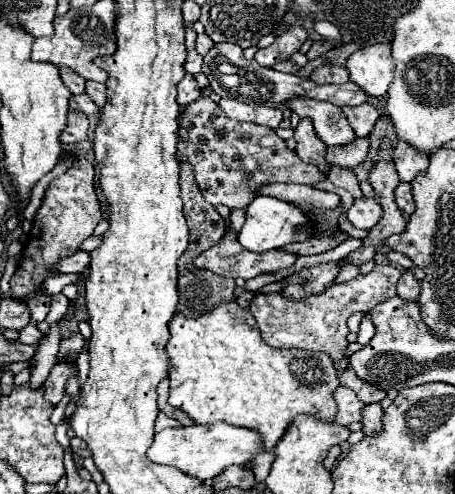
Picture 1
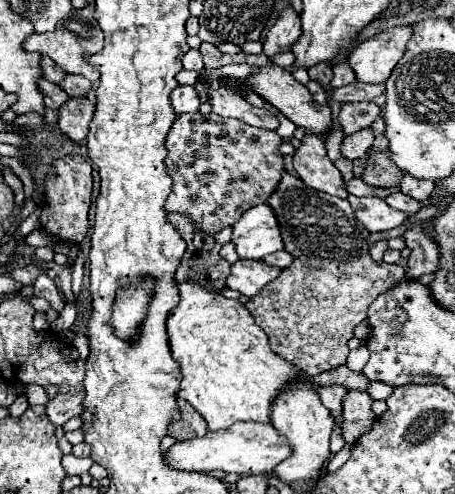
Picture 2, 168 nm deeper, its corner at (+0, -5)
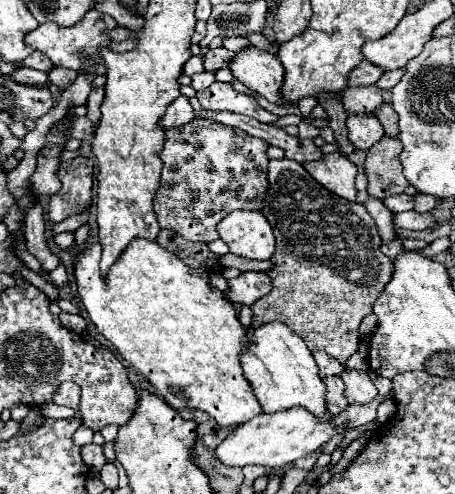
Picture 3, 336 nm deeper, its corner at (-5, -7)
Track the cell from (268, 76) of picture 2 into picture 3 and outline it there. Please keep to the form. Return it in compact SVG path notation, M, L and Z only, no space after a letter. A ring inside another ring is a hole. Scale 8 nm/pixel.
M250 45L238 51L228 67L234 73L236 81L244 83L256 95L266 97L272 103L284 103L280 95L280 87L284 81L284 67L278 55Z

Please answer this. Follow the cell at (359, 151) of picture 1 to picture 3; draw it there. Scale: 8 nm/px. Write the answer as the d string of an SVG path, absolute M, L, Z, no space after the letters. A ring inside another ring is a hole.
M374 113L348 115L346 127L348 127L350 143L356 149L364 149L364 151L368 151L372 145L376 145L384 135L382 123L378 121L378 117Z

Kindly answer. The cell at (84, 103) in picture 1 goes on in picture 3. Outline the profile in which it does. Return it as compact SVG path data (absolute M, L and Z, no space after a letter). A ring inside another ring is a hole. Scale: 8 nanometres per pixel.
M18 67L10 73L10 77L18 83L24 83L24 85L36 85L36 87L48 85L48 75L42 73L42 71L30 69L30 67Z

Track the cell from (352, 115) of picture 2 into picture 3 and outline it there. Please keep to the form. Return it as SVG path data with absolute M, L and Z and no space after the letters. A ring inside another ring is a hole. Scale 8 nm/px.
M376 85L354 87L342 93L342 103L348 113L374 113L382 101L382 91Z

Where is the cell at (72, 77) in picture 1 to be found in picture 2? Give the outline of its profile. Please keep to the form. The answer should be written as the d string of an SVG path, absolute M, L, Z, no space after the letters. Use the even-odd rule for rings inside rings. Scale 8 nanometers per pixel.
M43 57L41 63L43 63L43 75L45 75L45 79L49 79L55 85L61 85L61 81L65 79L67 73L53 59L49 59L49 57Z

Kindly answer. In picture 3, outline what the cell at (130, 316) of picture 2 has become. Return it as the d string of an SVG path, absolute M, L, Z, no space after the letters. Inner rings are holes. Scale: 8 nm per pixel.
M134 239L124 249L120 259L108 269L108 275L102 277L98 269L100 253L100 243L92 243L76 255L74 275L78 283L78 295L98 333L104 335L118 349L118 353L158 389L160 397L176 411L184 407L206 411L222 427L242 425L260 415L262 407L254 397L250 383L242 375L238 361L246 329L240 325L234 305L228 303L222 291L210 283L208 273L190 269L184 261L168 253L168 249L160 247L156 241Z

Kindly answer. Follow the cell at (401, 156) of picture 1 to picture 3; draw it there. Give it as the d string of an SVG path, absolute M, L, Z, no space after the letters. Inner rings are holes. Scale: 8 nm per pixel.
M416 193L414 197L414 211L418 213L428 213L436 207L436 199L432 195L424 195L424 193Z

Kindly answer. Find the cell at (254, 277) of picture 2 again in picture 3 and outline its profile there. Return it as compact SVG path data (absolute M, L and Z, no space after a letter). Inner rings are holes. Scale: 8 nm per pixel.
M242 273L236 279L228 281L228 295L226 299L234 305L252 305L254 301L258 301L260 297L268 295L272 287L272 281L266 273Z

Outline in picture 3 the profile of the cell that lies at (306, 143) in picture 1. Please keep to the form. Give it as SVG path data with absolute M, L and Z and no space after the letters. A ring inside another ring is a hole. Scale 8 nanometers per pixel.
M332 153L332 155L324 155L324 159L320 159L320 161L310 161L304 167L328 191L332 191L338 197L344 197L348 201L356 201L354 177L356 177L358 169L348 157Z

